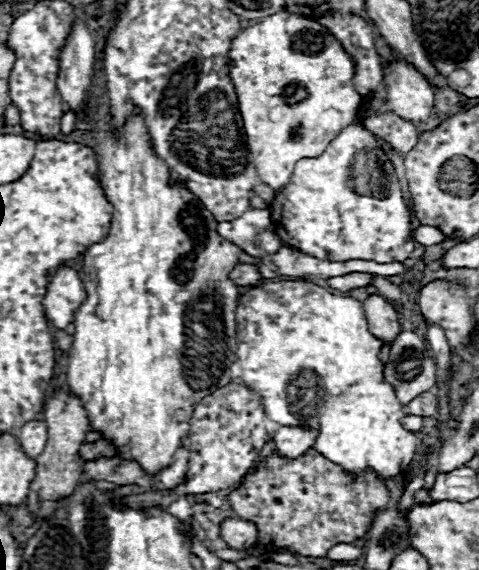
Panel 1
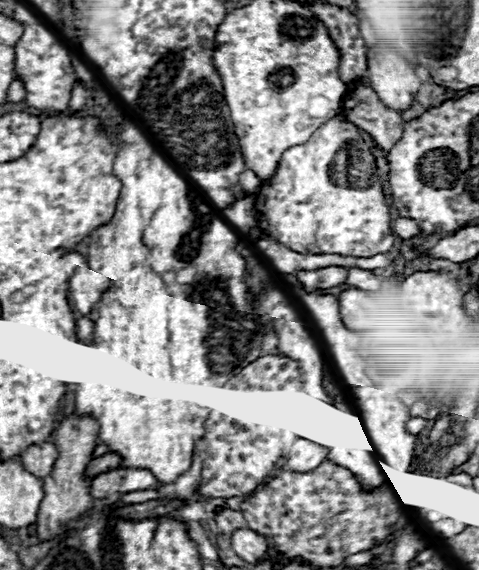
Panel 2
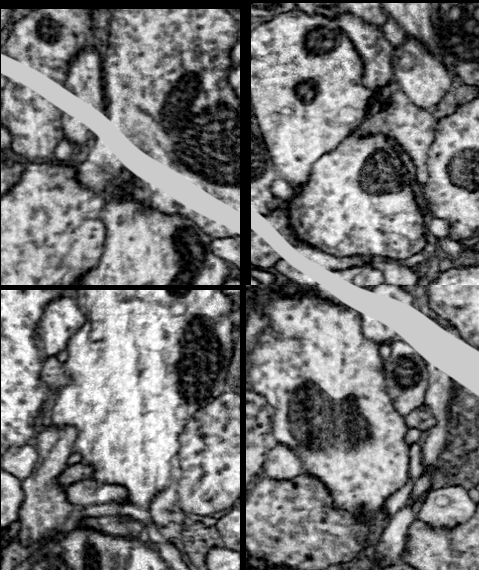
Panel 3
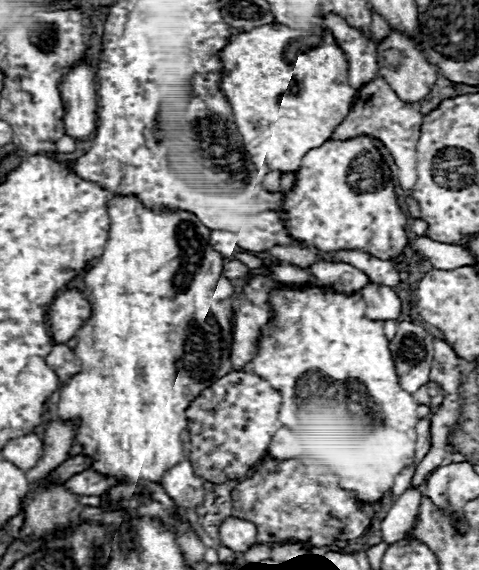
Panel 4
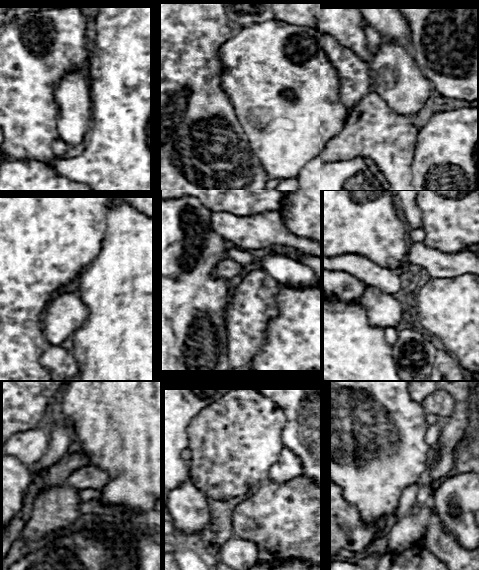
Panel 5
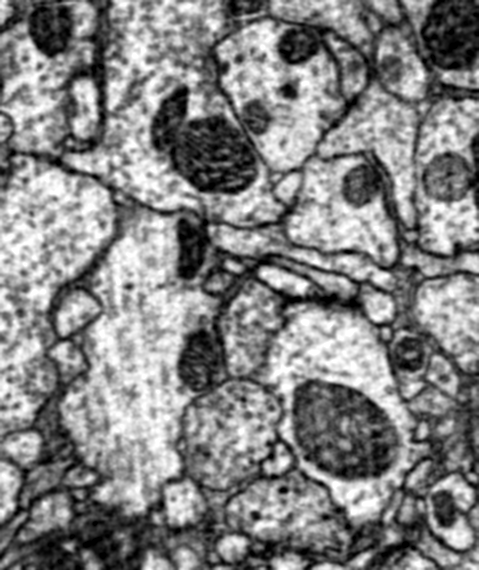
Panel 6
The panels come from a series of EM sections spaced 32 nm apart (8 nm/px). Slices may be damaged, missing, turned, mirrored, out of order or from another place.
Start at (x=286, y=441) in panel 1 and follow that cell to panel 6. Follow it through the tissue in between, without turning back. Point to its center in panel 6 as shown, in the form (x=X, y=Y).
(x=282, y=461)

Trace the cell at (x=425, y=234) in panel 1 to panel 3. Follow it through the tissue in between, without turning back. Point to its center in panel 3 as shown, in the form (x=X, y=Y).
(x=438, y=228)

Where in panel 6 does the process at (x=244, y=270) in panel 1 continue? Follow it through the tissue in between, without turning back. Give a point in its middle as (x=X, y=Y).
(x=219, y=282)

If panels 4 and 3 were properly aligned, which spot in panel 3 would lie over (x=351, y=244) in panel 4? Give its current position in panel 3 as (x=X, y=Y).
(x=364, y=247)

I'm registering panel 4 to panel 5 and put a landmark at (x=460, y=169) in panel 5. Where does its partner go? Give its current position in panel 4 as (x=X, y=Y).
(x=466, y=152)

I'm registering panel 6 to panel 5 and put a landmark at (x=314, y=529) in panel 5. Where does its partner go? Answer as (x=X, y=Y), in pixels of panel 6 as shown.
(x=309, y=519)

